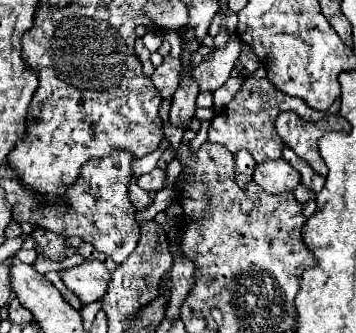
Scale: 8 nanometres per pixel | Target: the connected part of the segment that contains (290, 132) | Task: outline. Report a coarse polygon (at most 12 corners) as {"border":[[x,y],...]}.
{"border":[[293,111],[275,121],[275,131],[319,175],[327,175],[317,139],[325,121],[305,121]]}

